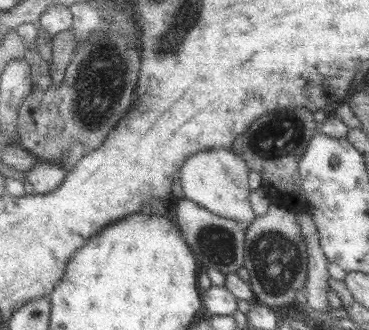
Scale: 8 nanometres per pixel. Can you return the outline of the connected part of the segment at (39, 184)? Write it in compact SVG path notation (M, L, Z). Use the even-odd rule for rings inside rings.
M40 161L34 168L24 172L25 178L34 186L34 193L49 194L63 185L70 172L61 163Z

